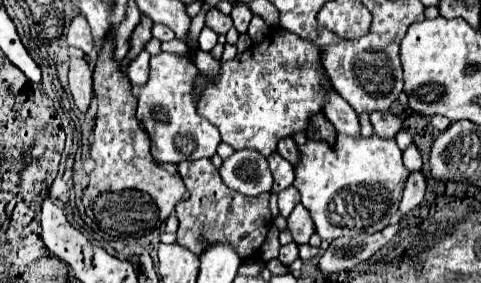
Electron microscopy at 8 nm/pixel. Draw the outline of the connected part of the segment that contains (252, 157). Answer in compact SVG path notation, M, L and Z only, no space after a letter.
M239 149L223 159L219 175L229 189L241 195L261 195L271 191L273 185L267 159L255 149Z

